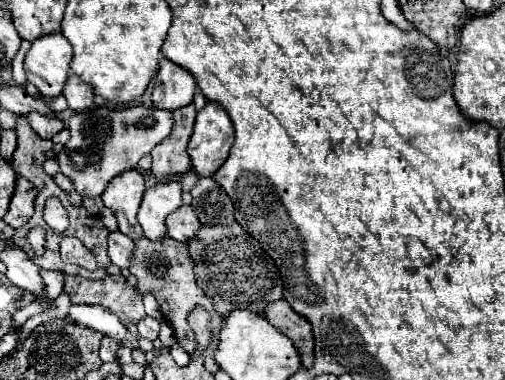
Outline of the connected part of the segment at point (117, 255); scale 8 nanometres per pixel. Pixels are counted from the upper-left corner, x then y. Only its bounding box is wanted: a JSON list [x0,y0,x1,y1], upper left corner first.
[109,231,135,269]

